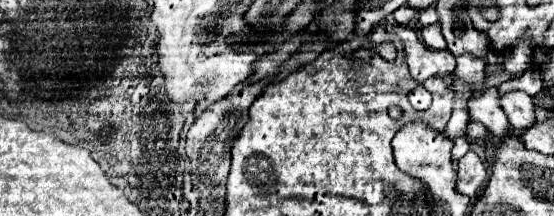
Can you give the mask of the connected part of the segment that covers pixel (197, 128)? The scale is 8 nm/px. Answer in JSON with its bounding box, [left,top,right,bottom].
[187,77,275,197]

